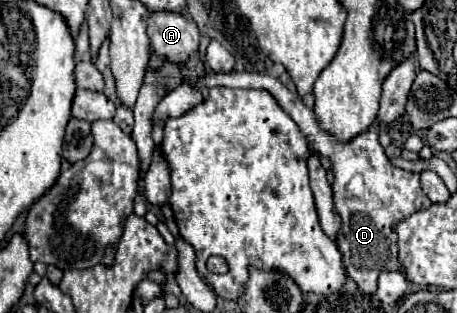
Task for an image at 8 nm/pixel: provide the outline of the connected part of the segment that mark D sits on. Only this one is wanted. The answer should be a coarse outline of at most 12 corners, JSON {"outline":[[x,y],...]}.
{"outline":[[269,74],[201,86],[263,88],[331,160],[347,274],[371,294],[399,270],[393,224],[431,206],[377,132],[341,142]]}

